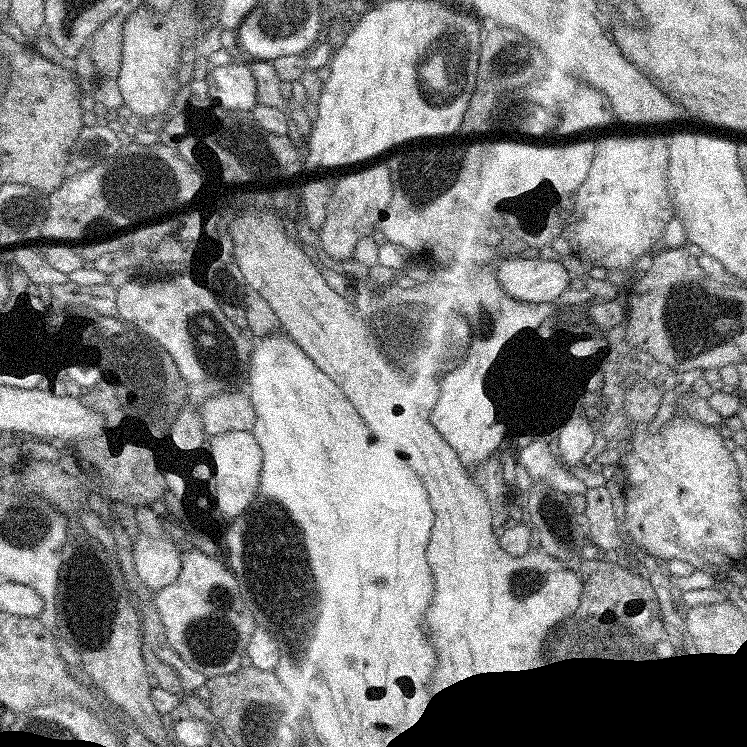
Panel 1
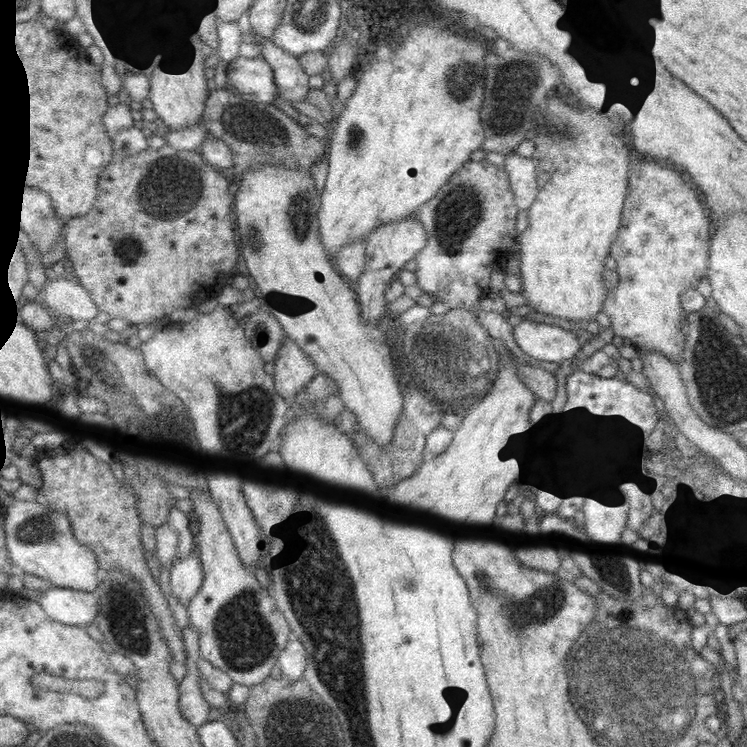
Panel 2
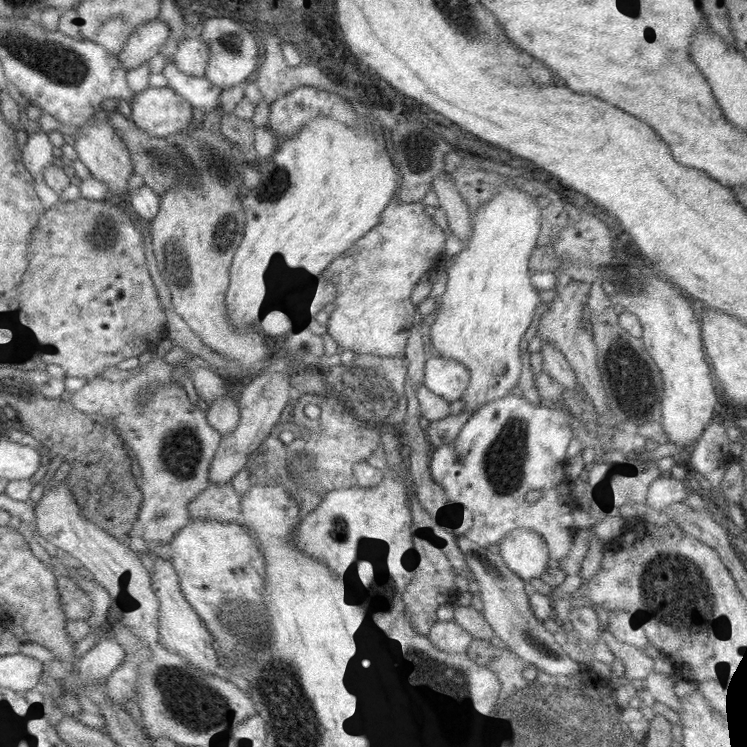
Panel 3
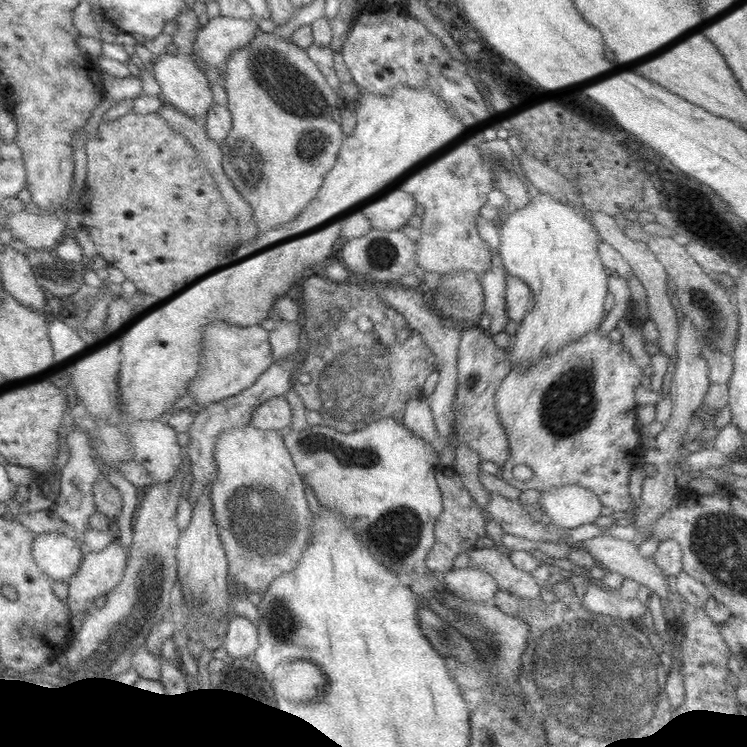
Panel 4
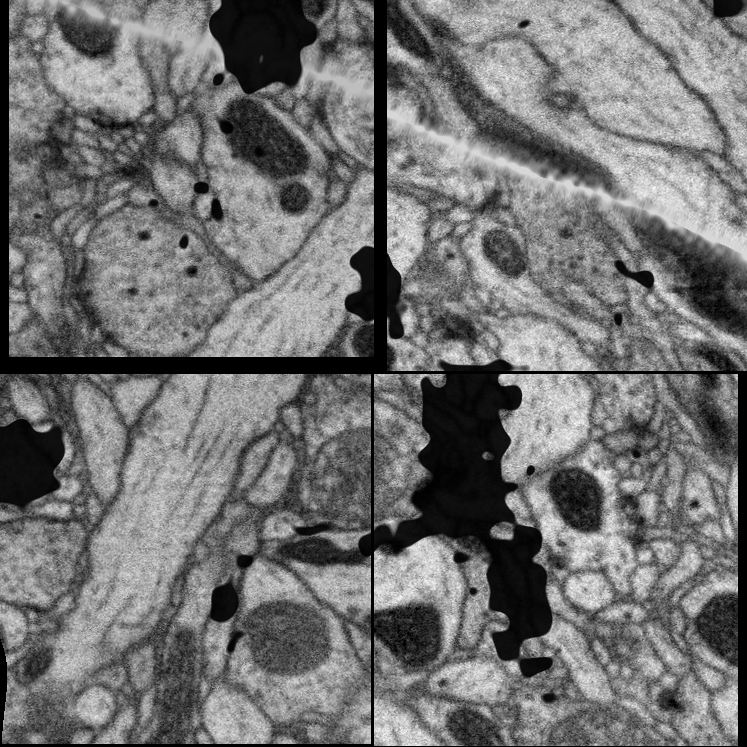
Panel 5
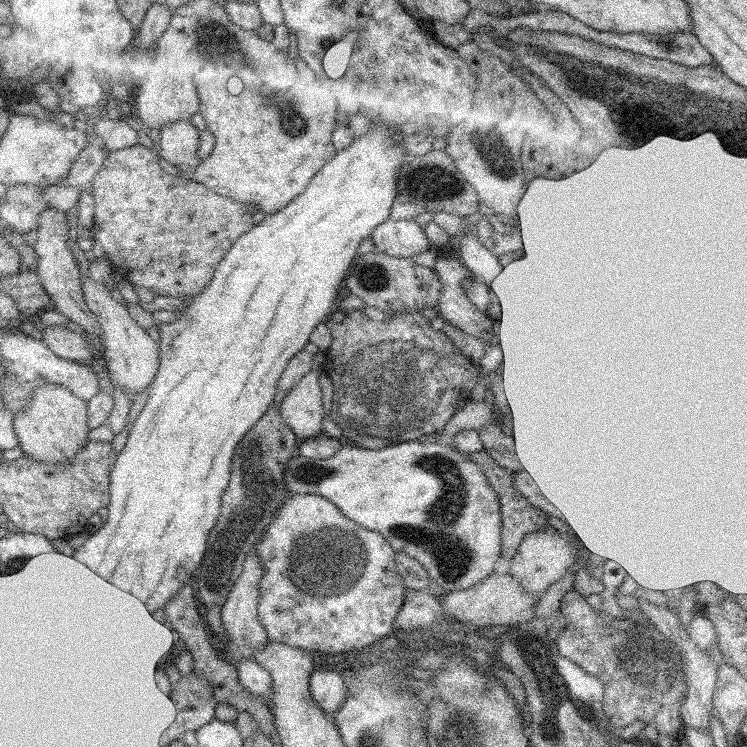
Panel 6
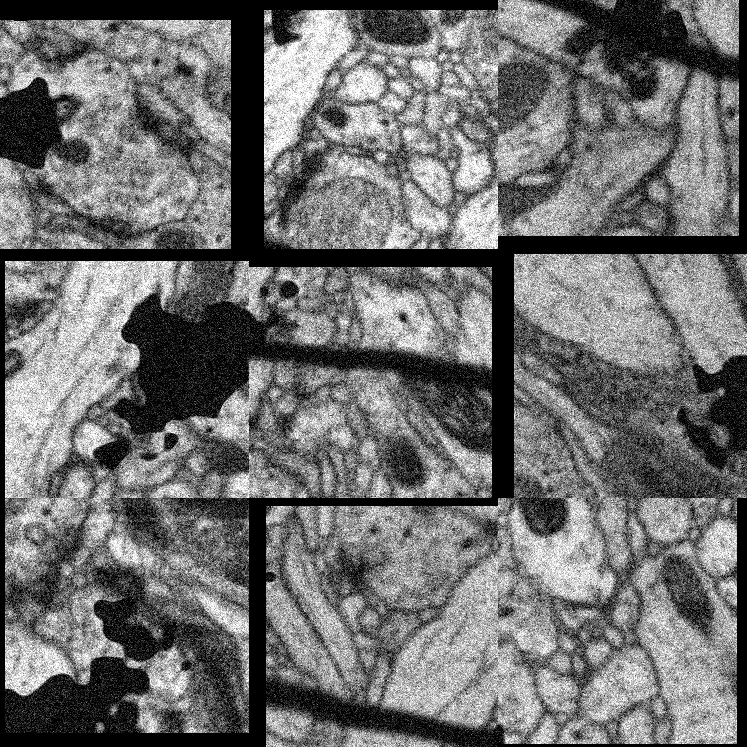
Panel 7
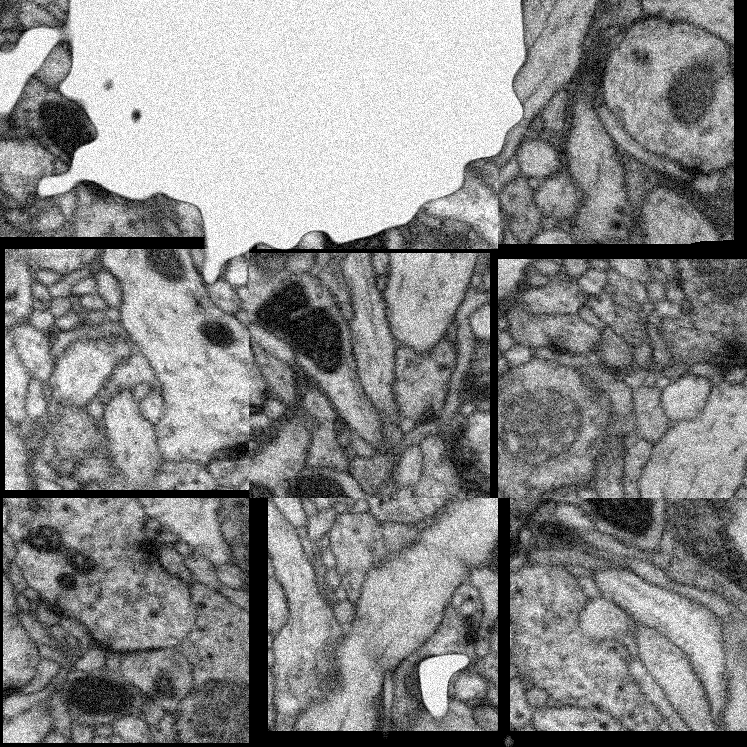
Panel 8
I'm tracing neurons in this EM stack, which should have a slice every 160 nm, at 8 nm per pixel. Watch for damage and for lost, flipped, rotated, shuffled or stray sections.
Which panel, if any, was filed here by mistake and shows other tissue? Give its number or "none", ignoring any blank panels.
none

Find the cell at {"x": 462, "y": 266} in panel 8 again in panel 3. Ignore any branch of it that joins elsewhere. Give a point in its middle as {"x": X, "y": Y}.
{"x": 487, "y": 309}

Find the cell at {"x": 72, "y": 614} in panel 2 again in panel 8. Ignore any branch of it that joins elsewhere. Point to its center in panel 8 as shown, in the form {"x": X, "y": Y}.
{"x": 538, "y": 158}

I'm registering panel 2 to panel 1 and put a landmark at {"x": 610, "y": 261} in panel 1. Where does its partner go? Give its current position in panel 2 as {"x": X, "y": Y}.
{"x": 638, "y": 323}

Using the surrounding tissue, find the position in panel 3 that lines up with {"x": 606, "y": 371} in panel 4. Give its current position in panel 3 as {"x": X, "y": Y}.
{"x": 531, "y": 443}

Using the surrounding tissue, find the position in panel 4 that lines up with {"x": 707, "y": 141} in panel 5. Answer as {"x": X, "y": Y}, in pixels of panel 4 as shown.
{"x": 705, "y": 88}

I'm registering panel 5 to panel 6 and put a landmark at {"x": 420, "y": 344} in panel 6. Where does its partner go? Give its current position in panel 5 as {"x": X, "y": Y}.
{"x": 387, "y": 433}

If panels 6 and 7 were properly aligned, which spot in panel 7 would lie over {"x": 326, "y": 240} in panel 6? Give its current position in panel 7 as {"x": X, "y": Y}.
{"x": 302, "y": 72}

